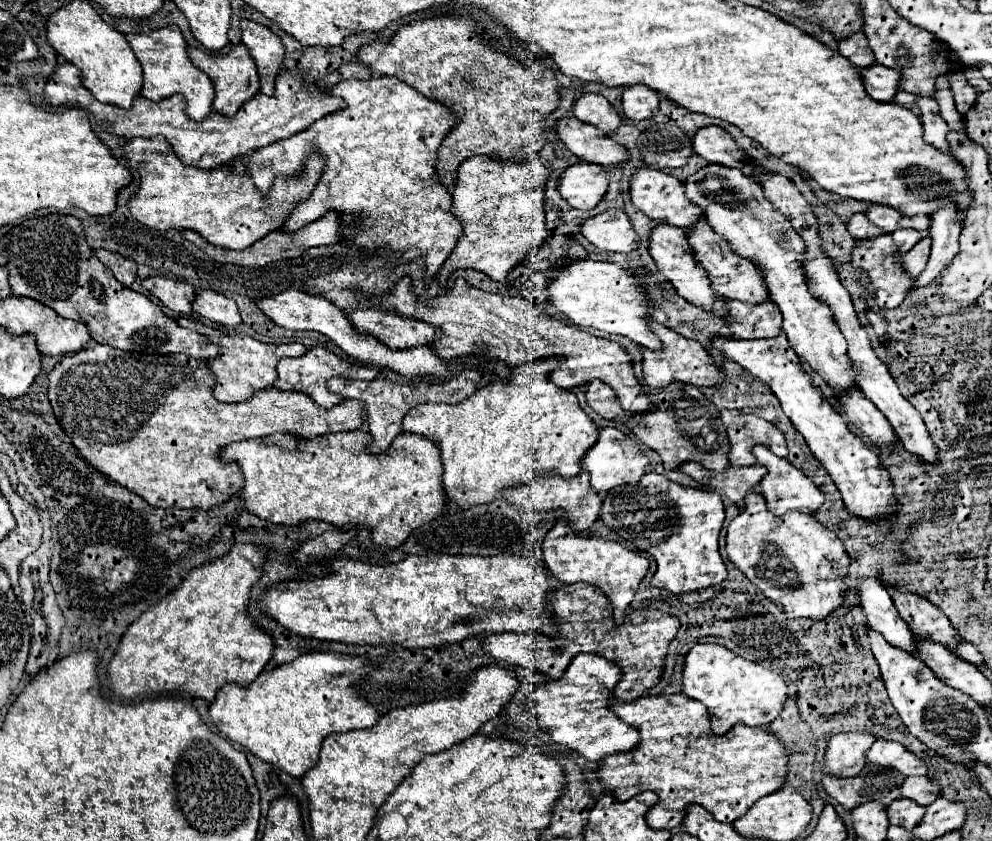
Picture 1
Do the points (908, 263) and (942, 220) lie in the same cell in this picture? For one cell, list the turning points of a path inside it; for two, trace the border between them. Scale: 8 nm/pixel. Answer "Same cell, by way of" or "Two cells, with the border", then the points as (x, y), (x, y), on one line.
Two cells, with the border (916, 277), (919, 276), (919, 274), (923, 272), (923, 270), (927, 267), (930, 258), (932, 238), (931, 235), (927, 234)

